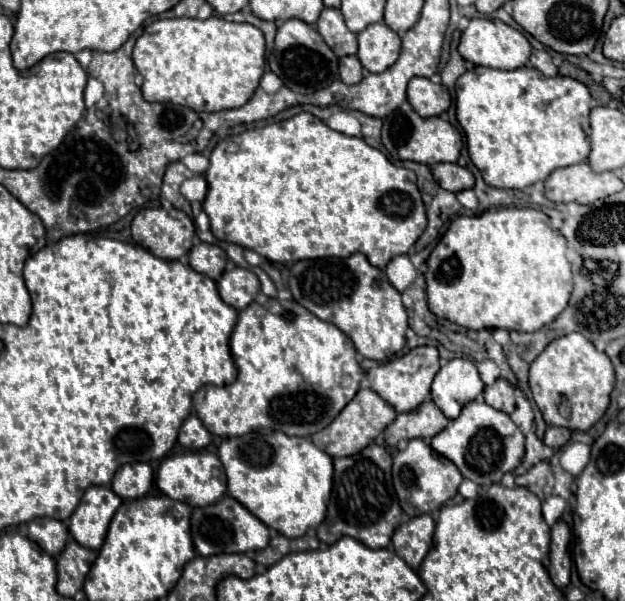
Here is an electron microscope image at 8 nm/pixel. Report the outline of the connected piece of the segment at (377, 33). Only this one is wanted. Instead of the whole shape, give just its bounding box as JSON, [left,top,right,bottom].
[358,22,400,72]

